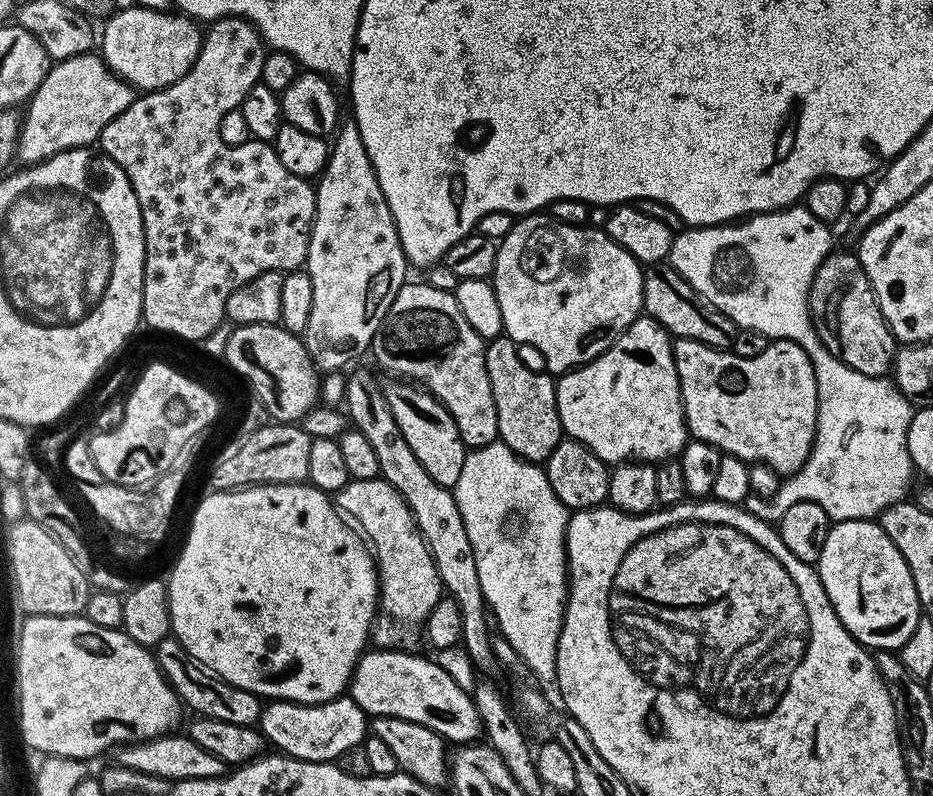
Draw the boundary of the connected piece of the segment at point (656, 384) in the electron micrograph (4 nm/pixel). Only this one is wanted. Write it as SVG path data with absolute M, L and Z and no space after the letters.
M641 314L598 358L563 373L556 380L556 405L565 433L585 444L609 466L625 462L664 462L679 457L690 439L684 422L673 337L647 314Z

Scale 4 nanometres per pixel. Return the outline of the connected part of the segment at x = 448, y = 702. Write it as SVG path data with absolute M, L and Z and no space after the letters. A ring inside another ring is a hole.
M368 650L360 657L356 669L352 672L350 681L350 695L354 702L369 717L393 716L406 718L410 722L418 722L430 730L434 730L449 745L469 745L479 741L482 736L480 715L473 702L469 689L458 686L442 666L438 666L435 659L415 656L412 650Z

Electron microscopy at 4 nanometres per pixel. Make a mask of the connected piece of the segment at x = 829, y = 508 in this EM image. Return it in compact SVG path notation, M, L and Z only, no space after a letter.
M793 206L783 209L779 212L762 212L753 214L743 222L729 222L726 224L718 224L710 228L693 228L685 227L685 232L677 231L672 237L672 249L668 255L667 263L671 264L673 270L678 274L682 274L682 278L686 278L686 282L690 282L690 286L694 286L694 290L698 290L698 294L702 294L702 298L706 298L718 310L722 310L722 314L729 316L736 323L737 329L758 330L762 334L766 334L772 340L789 340L798 346L802 346L802 350L812 360L814 366L814 378L816 379L816 389L818 390L818 418L816 419L816 437L812 443L812 452L808 455L808 460L802 467L793 472L781 483L780 489L776 491L770 499L763 496L752 494L746 500L747 511L752 515L760 517L761 520L769 522L779 522L782 514L786 514L786 510L790 510L790 506L794 506L794 502L818 502L818 506L822 506L822 510L826 510L826 514L834 521L842 520L870 520L879 517L880 513L885 512L891 504L899 504L905 499L904 496L913 487L912 476L914 477L914 469L912 459L910 458L910 450L908 449L908 427L912 421L913 405L899 391L895 383L891 379L881 378L878 376L867 376L866 374L858 374L858 370L854 370L850 366L846 366L838 358L834 358L834 354L830 354L830 350L826 350L826 346L818 338L818 334L812 325L812 316L808 312L808 295L812 289L814 282L814 274L818 270L818 266L833 251L832 232L827 223L818 218L814 218L814 214L810 214L807 206Z

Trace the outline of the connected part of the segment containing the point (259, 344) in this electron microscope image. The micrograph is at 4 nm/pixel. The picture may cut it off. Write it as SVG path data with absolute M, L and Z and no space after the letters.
M242 324L233 327L230 342L226 342L223 359L237 372L241 379L253 379L257 391L268 404L265 413L276 422L298 422L311 408L317 407L316 395L320 392L320 384L316 381L318 369L313 364L306 350L303 339L297 333L288 332L280 324Z

